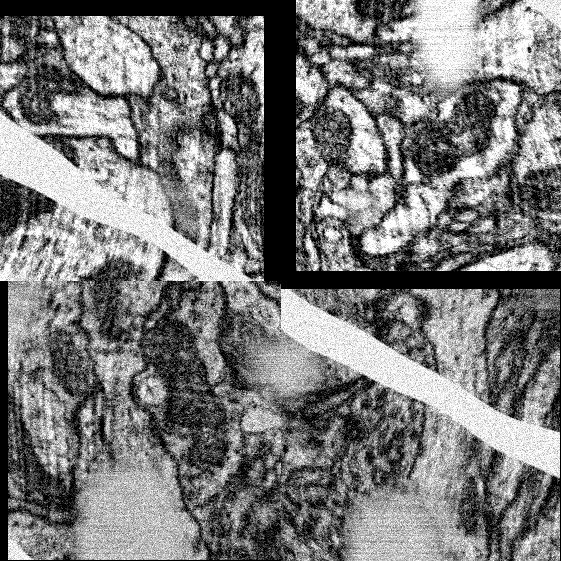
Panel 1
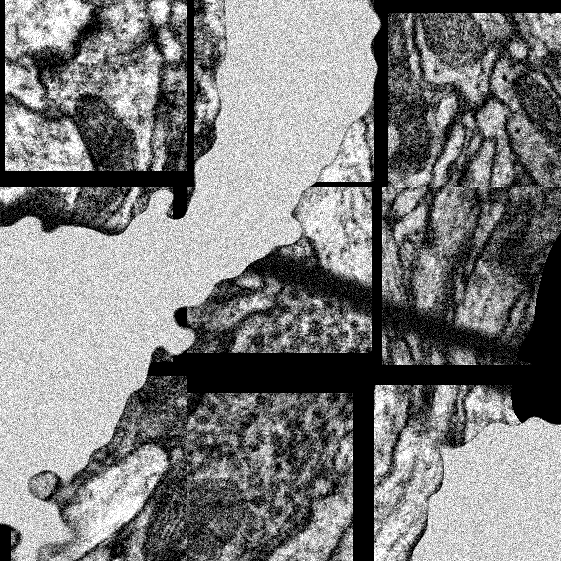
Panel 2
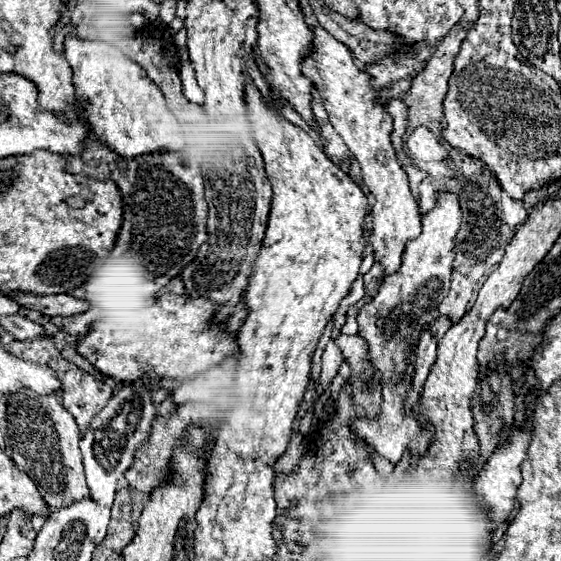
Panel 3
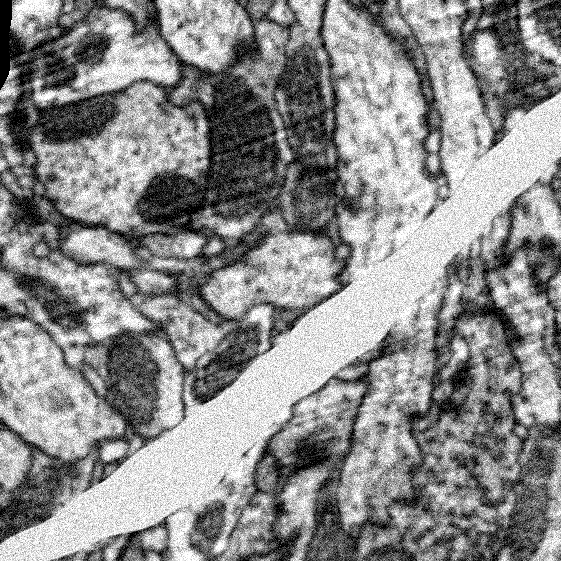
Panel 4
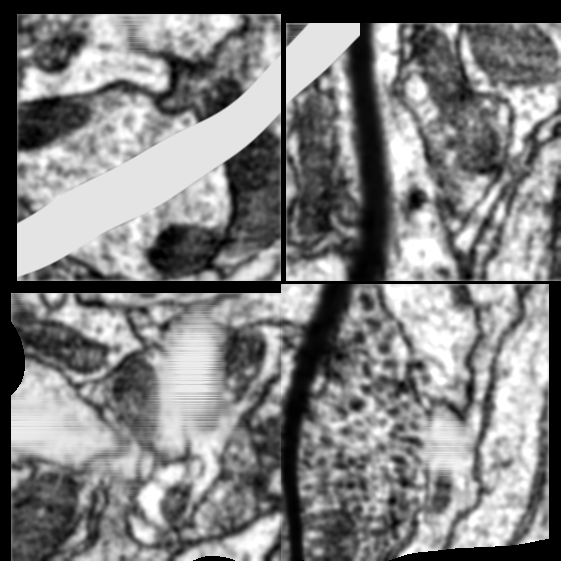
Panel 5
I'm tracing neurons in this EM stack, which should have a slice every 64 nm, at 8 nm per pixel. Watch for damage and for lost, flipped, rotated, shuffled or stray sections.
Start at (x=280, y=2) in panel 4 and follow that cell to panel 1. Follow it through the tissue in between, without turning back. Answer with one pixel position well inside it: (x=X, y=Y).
(x=228, y=131)

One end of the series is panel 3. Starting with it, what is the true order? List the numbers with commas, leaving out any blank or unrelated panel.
3, 4, 5, 2, 1

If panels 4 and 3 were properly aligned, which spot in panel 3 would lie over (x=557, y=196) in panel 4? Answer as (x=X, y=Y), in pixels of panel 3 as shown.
(x=451, y=251)

